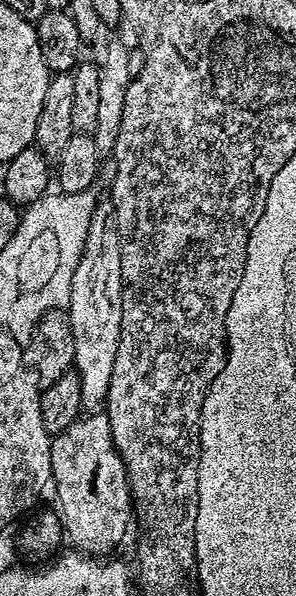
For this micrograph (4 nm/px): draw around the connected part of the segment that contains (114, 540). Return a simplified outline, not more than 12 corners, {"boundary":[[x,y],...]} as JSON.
{"boundary":[[105,412],[51,439],[66,539],[110,555],[133,520]]}

